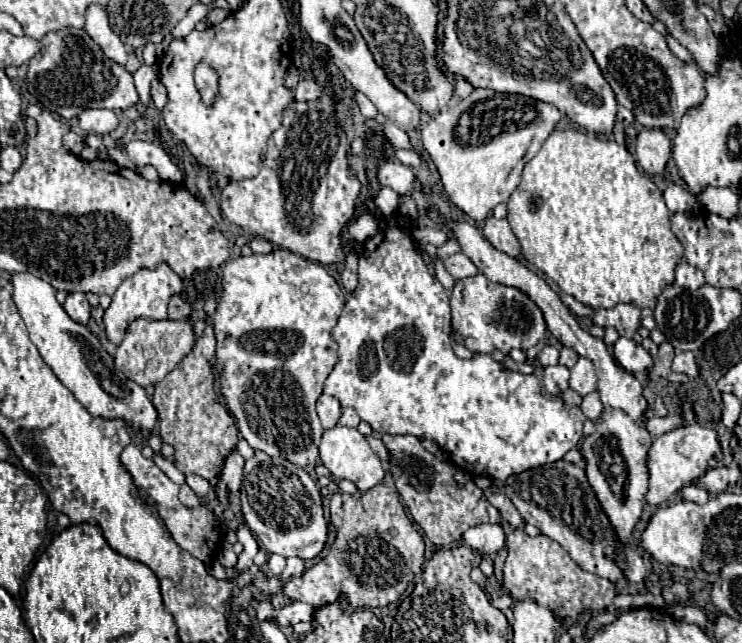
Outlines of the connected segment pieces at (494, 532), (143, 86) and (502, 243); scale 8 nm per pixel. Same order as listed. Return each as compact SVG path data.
M480 524L466 530L462 540L476 552L492 556L504 548L504 530L498 524Z
M142 64L140 70L134 72L134 86L136 86L140 102L144 106L148 106L148 102L150 102L150 82L152 82L152 78L156 78L156 72L154 72L152 66Z
M488 216L486 218L486 224L484 224L484 230L482 234L486 236L486 240L500 252L512 256L512 258L520 258L522 256L522 248L520 248L520 242L518 238L514 236L510 224L506 218L498 220L494 216Z

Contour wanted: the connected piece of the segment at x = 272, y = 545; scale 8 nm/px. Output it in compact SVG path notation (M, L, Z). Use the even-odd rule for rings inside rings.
M256 452L244 464L242 480L242 514L246 526L260 544L274 554L300 556L302 560L318 558L328 542L328 522L322 510L320 486L304 468L290 464L282 456Z

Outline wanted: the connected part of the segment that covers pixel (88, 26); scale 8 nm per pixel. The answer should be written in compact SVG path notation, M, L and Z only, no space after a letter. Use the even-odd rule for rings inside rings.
M92 4L92 6L86 8L86 24L84 24L84 30L102 48L102 52L110 60L114 60L118 64L126 64L126 48L124 48L122 40L110 28L106 6Z

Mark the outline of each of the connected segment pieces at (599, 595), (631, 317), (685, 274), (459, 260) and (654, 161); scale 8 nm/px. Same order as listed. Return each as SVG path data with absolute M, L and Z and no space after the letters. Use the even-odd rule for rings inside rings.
M524 530L510 532L506 536L507 558L504 564L504 588L514 600L530 598L550 608L562 620L576 620L584 608L604 610L614 600L614 584L584 572L570 554L548 536L530 538Z
M616 304L614 308L608 308L608 310L596 310L592 320L594 324L604 326L604 328L614 326L620 336L632 338L636 330L640 328L640 318L642 318L640 308L632 304Z
M682 260L676 266L676 284L688 290L698 290L704 284L704 274L698 268L690 266L686 260Z
M462 252L458 254L452 254L450 258L444 260L446 264L446 270L456 278L456 280L462 280L462 278L468 278L468 276L476 276L478 274L478 268L474 266L474 262L464 256Z
M642 130L636 140L636 162L650 174L662 174L670 158L670 140L662 130Z

